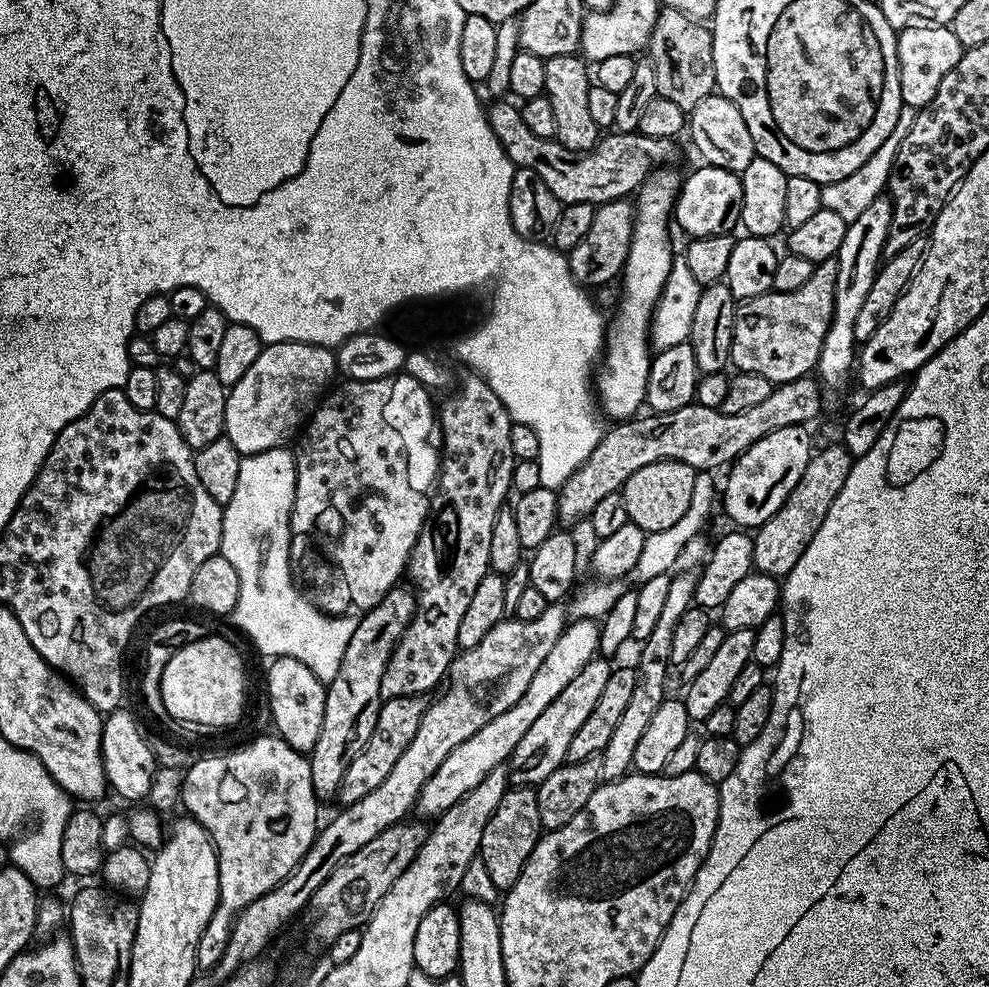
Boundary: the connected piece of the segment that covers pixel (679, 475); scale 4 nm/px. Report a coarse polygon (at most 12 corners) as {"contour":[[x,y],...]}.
{"contour":[[659,460],[626,478],[626,514],[644,533],[690,507],[697,469]]}

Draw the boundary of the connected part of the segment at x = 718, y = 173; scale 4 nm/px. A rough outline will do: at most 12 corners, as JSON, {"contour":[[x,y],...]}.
{"contour":[[737,173],[683,177],[674,224],[685,237],[727,236],[740,222]]}

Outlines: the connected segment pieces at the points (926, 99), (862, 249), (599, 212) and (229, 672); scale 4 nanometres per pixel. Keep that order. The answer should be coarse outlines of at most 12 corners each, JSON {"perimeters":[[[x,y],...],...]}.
{"perimeters":[[[916,24],[896,37],[902,102],[925,108],[958,66],[951,27]],[[892,201],[848,221],[835,254],[834,314],[814,369],[842,391],[857,363],[854,322],[882,263]],[[596,205],[590,231],[567,253],[585,289],[623,273],[636,210]],[[226,637],[182,646],[160,697],[185,725],[244,712],[244,660]]]}

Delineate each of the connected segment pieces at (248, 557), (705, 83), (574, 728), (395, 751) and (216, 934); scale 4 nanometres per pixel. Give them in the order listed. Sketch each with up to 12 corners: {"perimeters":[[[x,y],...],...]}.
{"perimeters":[[[243,457],[220,552],[234,619],[328,685],[356,629],[296,593],[296,457]],[[661,7],[648,38],[659,95],[691,110],[717,91],[712,33]],[[591,660],[512,752],[513,785],[538,786],[594,710],[612,670]],[[424,696],[381,703],[335,795],[347,806],[378,790],[422,722]],[[275,734],[189,763],[220,900],[211,970],[236,916],[318,835],[309,757]]]}

